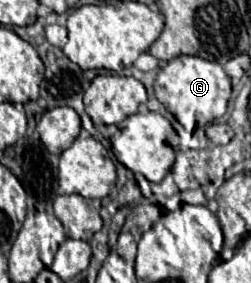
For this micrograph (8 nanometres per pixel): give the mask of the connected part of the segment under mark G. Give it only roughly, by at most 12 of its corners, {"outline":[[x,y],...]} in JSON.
{"outline":[[181,55],[157,73],[155,97],[193,133],[225,115],[231,79]]}

